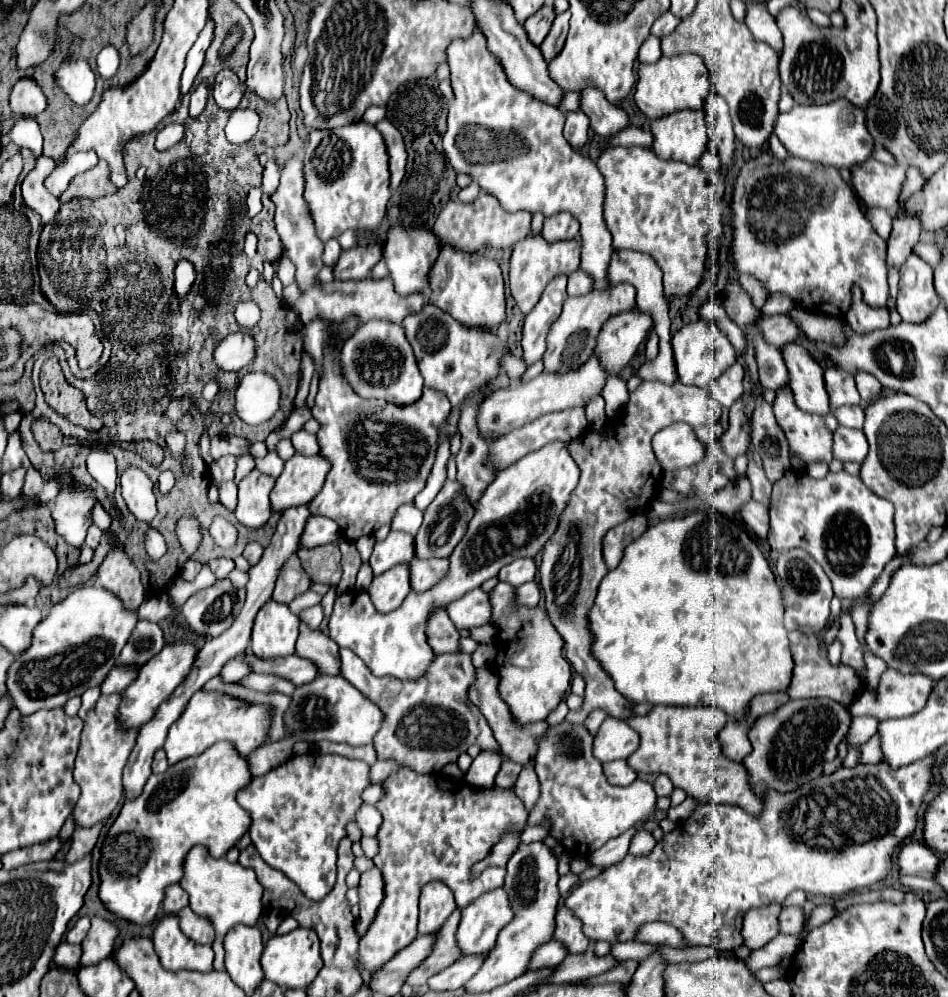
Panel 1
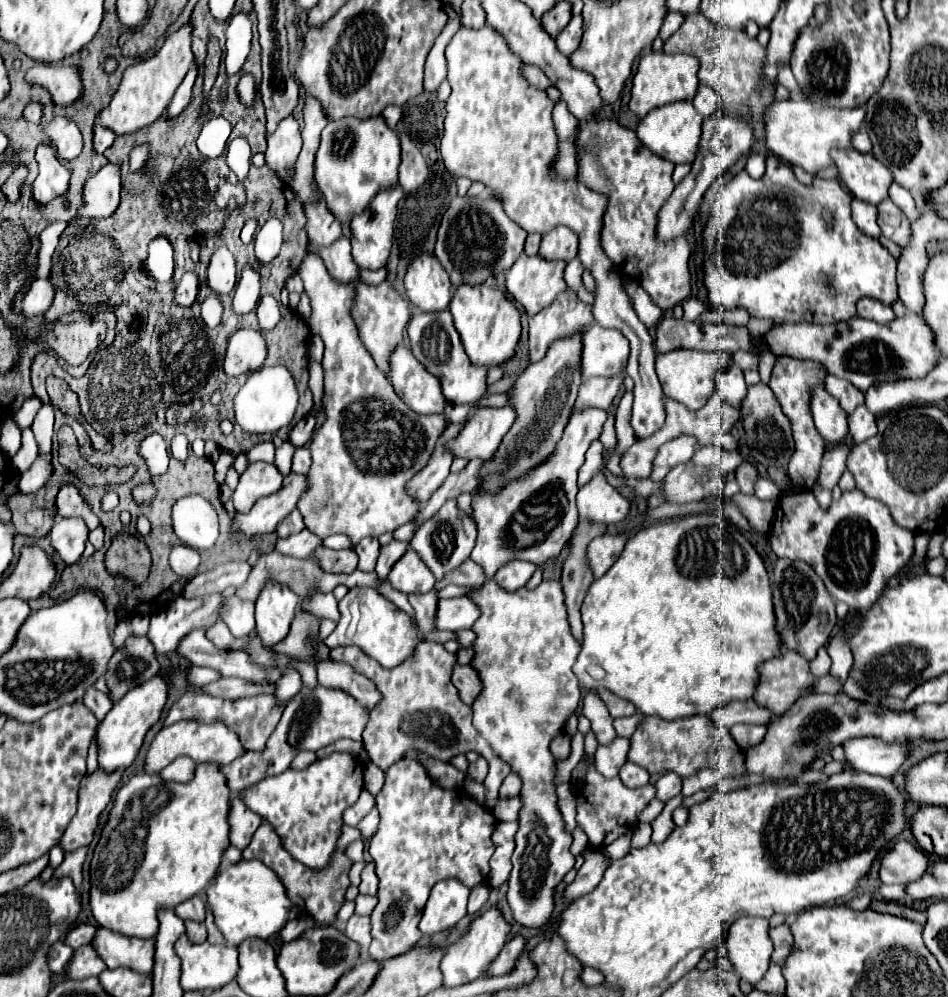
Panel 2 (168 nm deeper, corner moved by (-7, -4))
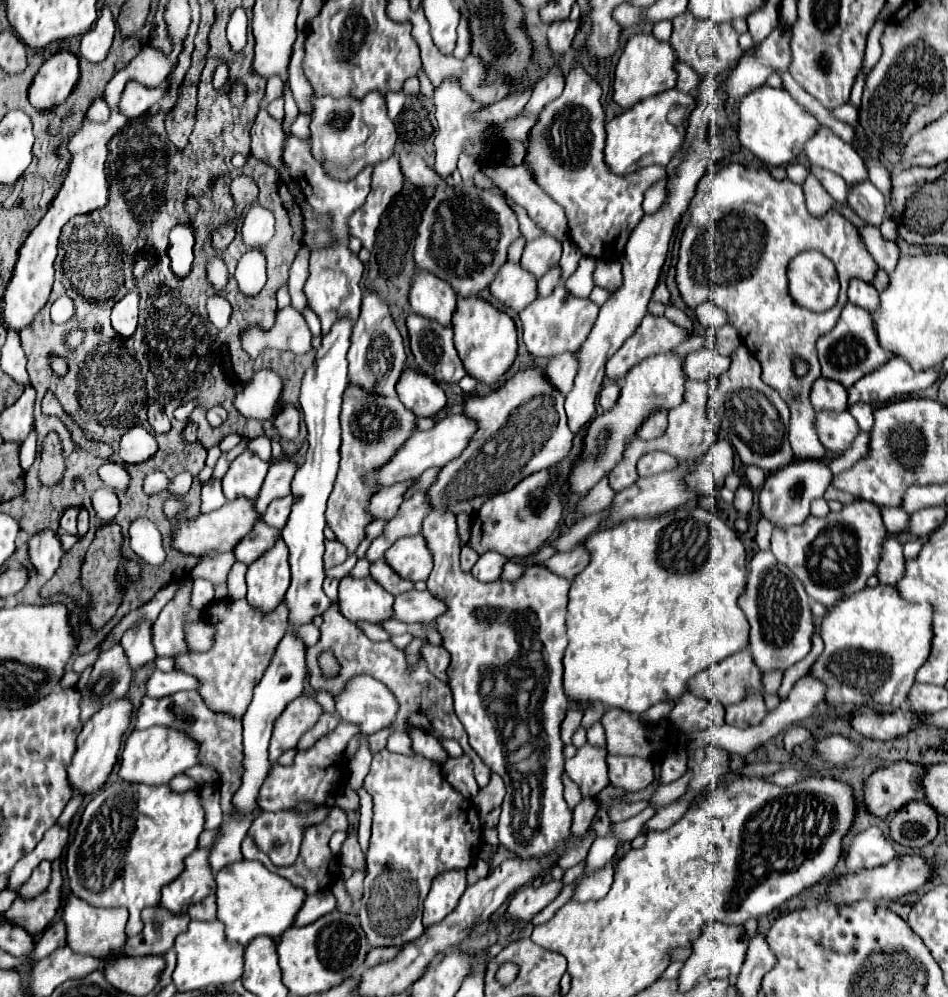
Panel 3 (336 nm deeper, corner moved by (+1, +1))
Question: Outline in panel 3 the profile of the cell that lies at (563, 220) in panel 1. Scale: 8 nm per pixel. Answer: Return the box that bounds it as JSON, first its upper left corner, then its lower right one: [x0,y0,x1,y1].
[521,235,561,279]

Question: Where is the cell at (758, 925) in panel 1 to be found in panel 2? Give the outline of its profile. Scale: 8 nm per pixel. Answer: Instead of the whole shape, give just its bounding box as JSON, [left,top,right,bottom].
[725,920,769,980]

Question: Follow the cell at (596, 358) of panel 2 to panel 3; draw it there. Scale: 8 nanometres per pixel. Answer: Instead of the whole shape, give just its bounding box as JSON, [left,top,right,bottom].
[547,351,579,393]

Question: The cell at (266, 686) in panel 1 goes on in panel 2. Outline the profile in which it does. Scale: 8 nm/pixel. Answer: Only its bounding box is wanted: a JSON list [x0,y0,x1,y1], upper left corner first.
[199,678,273,700]

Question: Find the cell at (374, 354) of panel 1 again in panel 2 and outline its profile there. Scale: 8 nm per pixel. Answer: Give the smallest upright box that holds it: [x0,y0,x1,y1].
[391,348,447,414]

